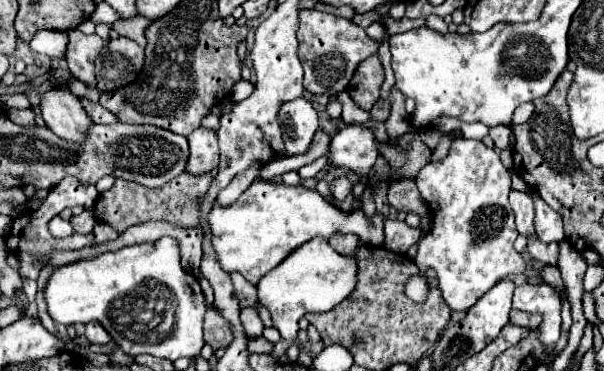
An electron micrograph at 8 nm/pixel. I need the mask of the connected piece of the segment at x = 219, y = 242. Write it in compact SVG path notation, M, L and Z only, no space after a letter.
M256 179L242 193L242 197L238 197L238 201L228 207L222 207L218 201L214 201L210 213L206 215L206 223L212 233L210 243L220 267L226 273L238 271L252 285L256 285L296 247L316 235L330 239L332 233L340 231L354 233L362 243L370 243L373 247L382 246L384 242L384 215L380 211L376 211L372 217L364 215L362 211L342 213L316 191L310 191L302 185L290 187L266 179Z

